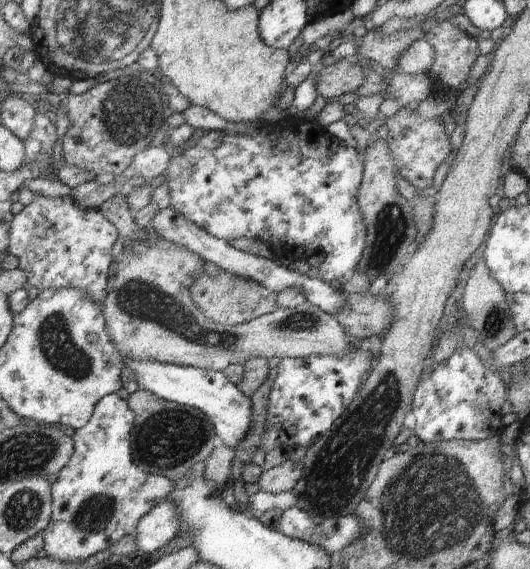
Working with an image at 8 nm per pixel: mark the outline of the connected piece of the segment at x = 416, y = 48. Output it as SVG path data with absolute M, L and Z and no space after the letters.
M424 39L413 42L397 60L393 73L420 74L428 72L435 61L435 50Z

